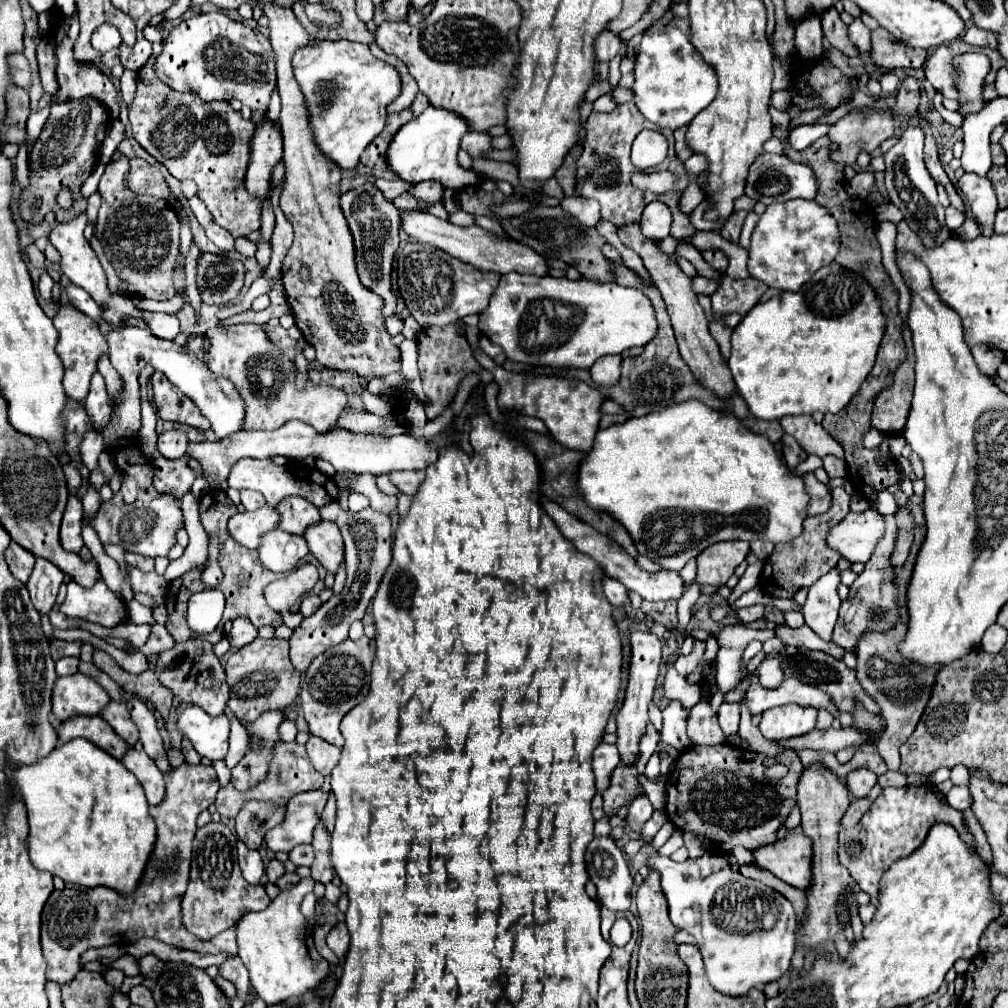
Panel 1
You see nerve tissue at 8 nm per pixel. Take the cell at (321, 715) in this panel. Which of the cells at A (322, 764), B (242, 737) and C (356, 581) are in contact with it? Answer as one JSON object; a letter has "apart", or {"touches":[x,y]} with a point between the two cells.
{"A":{"touches":[326,740]},"B":"apart","C":{"touches":[323,652]}}

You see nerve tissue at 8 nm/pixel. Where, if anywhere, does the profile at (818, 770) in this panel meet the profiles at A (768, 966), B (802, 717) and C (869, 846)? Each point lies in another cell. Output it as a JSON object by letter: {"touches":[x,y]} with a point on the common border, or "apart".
{"A":{"touches":[795,933]},"B":"apart","C":{"touches":[848,872]}}

